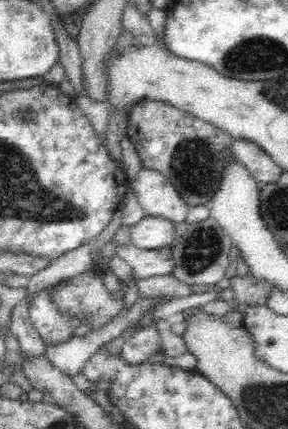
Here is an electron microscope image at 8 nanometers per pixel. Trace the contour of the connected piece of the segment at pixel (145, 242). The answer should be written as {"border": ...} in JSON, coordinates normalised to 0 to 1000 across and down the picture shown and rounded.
{"border":[[[503,503],[455,527],[455,566],[483,580],[590,576],[618,555],[625,529],[580,508]]]}

